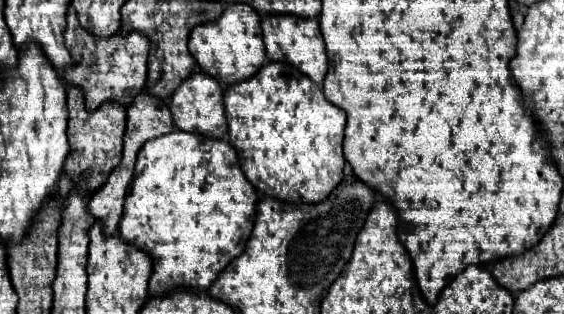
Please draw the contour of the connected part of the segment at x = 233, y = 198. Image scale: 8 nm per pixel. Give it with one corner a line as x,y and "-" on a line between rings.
172,130
170,134
164,134
160,138
148,140
142,150
138,152
138,160
136,160
136,170
134,170
134,180
132,186
126,194
126,204
124,204
124,214
118,226
118,232
122,234
122,238
134,246
138,246
140,250
144,250
146,254
150,254
152,264
154,264
154,274
150,280
150,296
164,296
168,292
180,290
180,288
208,288
214,278
218,278
218,274
238,256
242,254
246,240
250,236
250,230
254,226
254,218
256,218
256,204
258,204
258,192
256,188
246,180
246,176
242,174
242,168
238,166
238,156
236,150
230,146
230,142
226,140
212,140
206,138
202,134
190,134
190,132
182,132
182,130

